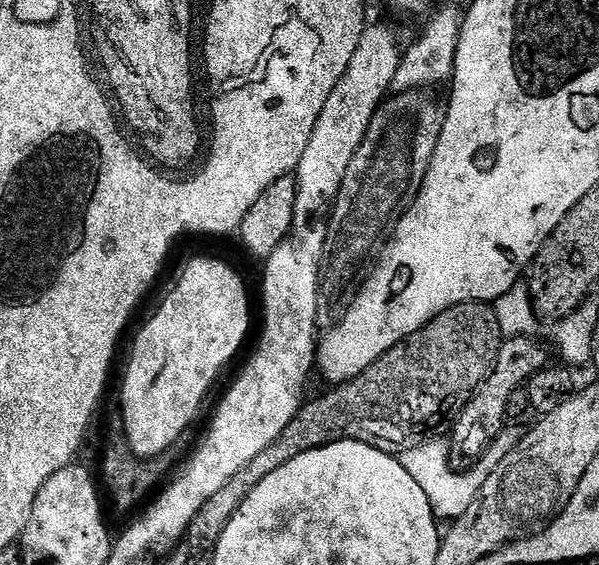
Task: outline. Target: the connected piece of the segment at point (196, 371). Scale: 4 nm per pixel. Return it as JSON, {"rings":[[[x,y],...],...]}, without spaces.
{"rings":[[[194,257],[186,265],[186,270],[178,277],[178,282],[174,285],[174,290],[163,299],[158,305],[158,310],[146,321],[146,326],[138,333],[138,338],[134,341],[134,350],[130,353],[130,362],[126,365],[126,378],[122,381],[122,414],[120,420],[124,430],[124,436],[129,449],[135,457],[143,459],[154,459],[162,453],[190,424],[194,421],[194,416],[198,413],[198,408],[202,405],[202,400],[206,397],[206,392],[210,389],[210,384],[218,377],[218,372],[233,359],[238,353],[238,348],[246,341],[246,332],[250,329],[250,297],[246,294],[246,285],[242,282],[242,277],[226,261],[217,261],[214,257]]]}

